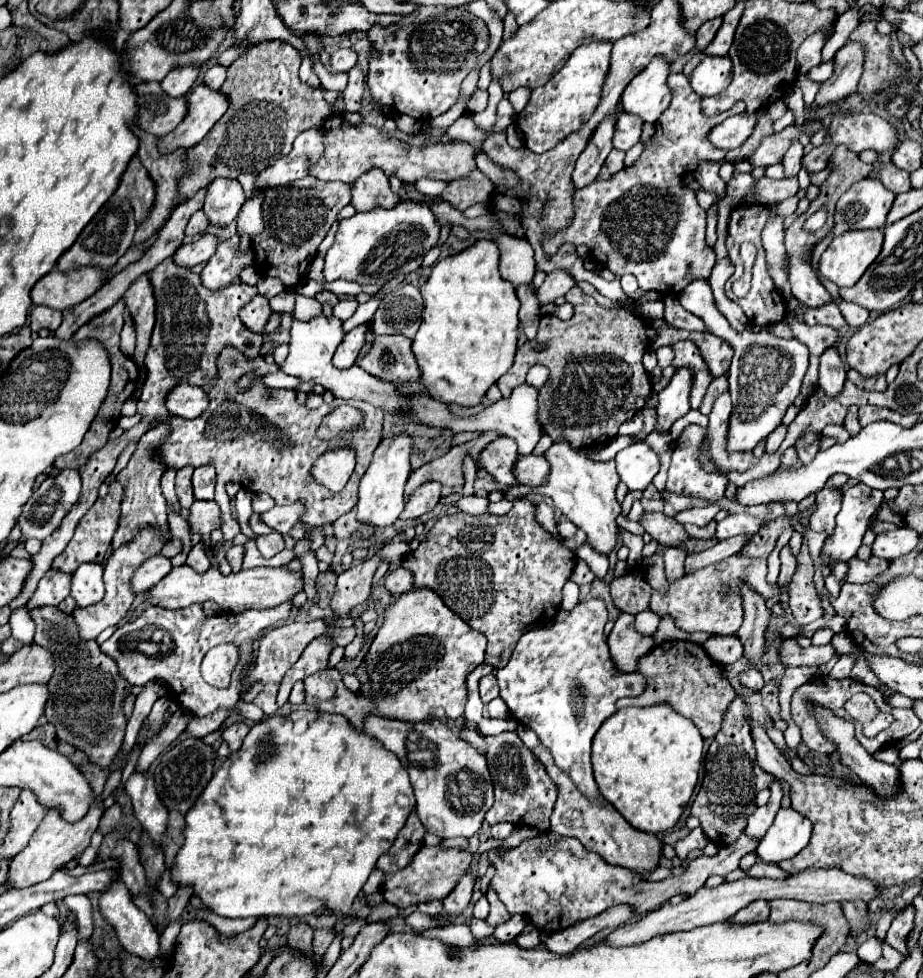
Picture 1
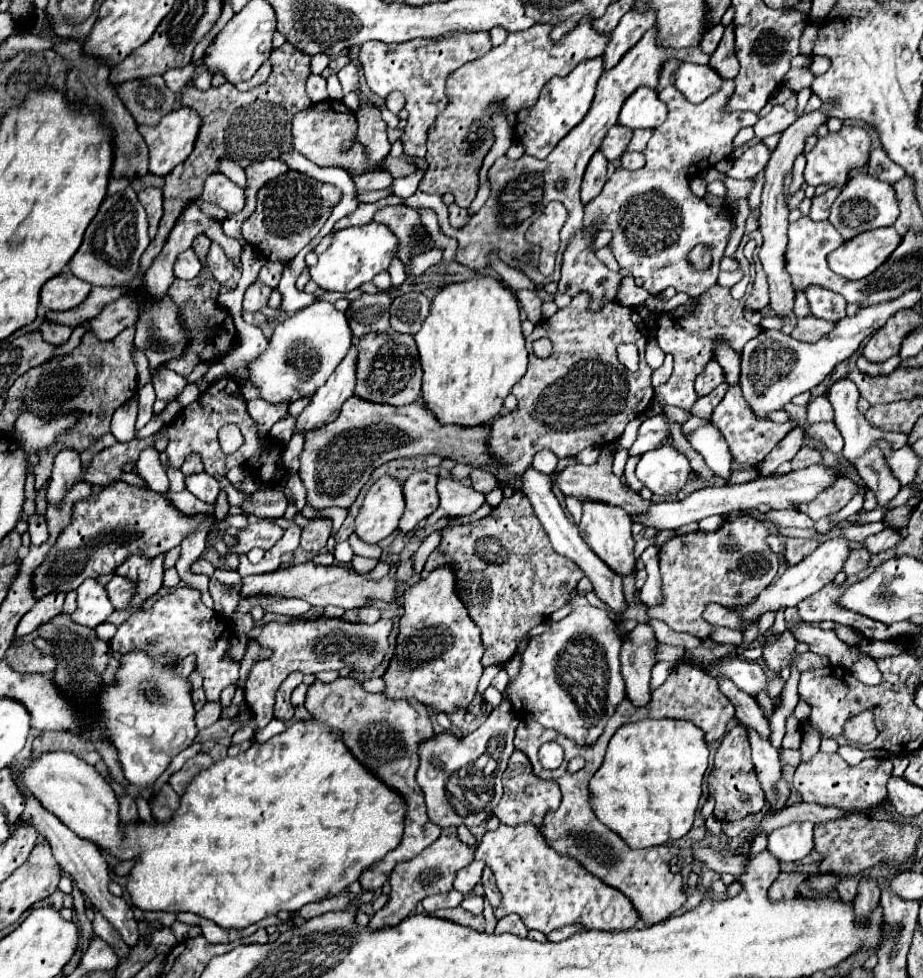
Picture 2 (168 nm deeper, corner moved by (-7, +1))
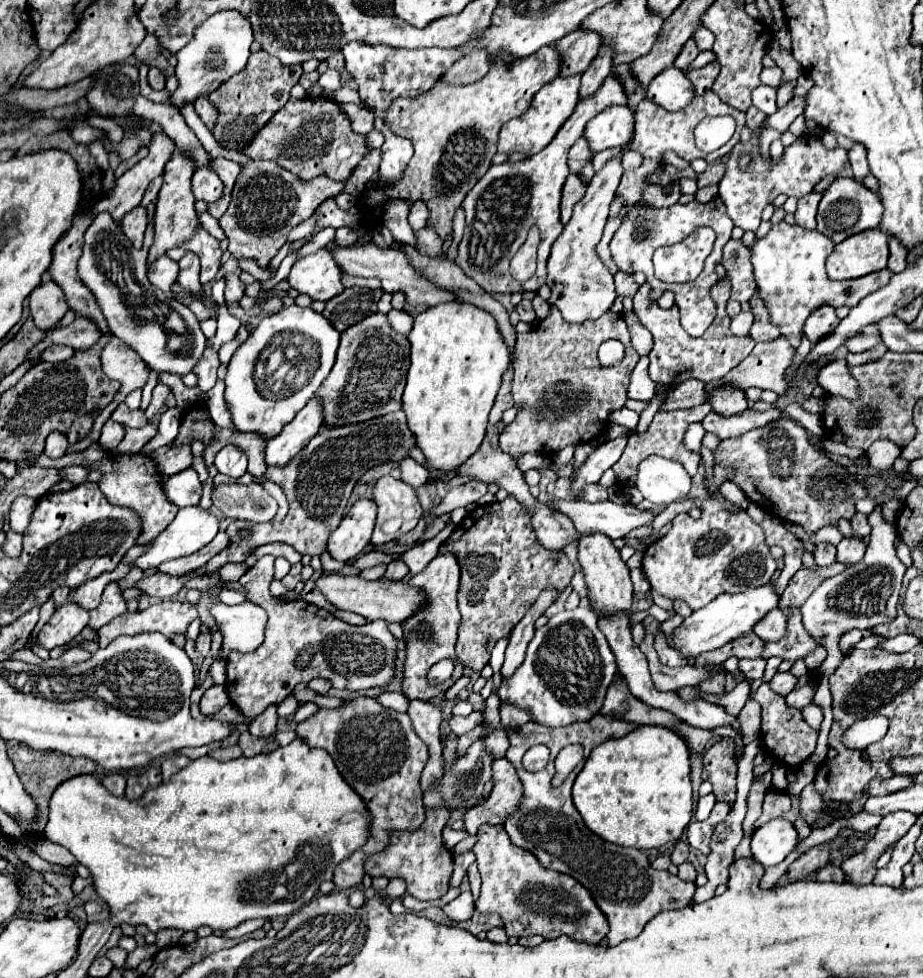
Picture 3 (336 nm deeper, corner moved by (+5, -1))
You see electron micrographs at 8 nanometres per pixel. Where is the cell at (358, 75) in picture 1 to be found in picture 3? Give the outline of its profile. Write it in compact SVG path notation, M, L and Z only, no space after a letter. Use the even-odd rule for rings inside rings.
M271 160L247 162L241 164L241 168L243 174L239 176L239 180L235 180L231 204L227 212L221 216L219 226L229 240L227 250L233 258L253 260L261 268L265 268L271 262L271 258L279 252L291 228L307 220L321 202L325 202L331 196L337 196L345 186L345 182L333 182L327 176L317 176L305 182Z

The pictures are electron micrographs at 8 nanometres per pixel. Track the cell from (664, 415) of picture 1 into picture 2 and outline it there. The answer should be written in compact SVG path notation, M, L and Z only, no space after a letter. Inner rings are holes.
M665 414L645 418L641 428L639 428L639 436L637 436L635 444L631 446L629 454L631 456L641 456L643 452L647 452L651 448L657 448L659 444L669 440L669 436L671 436L671 428L669 428L669 422L667 422Z

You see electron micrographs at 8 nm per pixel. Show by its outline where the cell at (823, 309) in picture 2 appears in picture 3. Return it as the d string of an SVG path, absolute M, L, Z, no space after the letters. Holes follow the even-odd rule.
M823 306L807 318L805 336L809 338L811 344L817 344L819 340L823 340L823 336L827 336L827 332L831 332L831 328L837 328L837 324L839 324L839 318L835 314L835 308Z

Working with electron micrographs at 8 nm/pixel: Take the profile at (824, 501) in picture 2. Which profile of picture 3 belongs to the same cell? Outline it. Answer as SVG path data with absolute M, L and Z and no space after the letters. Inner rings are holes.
M785 416L743 436L721 440L713 450L713 458L713 476L705 478L709 494L717 492L725 480L731 480L761 510L779 520L799 524L809 534L825 526L837 526L843 518L851 520L857 512L855 502L869 494L853 472L811 446L805 428Z

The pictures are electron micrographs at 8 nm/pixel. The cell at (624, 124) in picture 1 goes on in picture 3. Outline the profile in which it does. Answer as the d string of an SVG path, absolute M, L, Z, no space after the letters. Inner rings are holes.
M579 138L573 146L571 146L571 150L569 150L569 156L567 156L567 166L569 166L569 172L573 172L573 174L579 174L581 172L581 168L589 162L589 146L587 146L587 140L583 140L583 138Z

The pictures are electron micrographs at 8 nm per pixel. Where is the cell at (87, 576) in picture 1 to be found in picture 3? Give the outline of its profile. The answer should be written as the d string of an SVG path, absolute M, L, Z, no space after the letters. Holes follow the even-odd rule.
M69 602L55 610L51 620L35 634L29 638L25 648L33 648L35 644L53 650L57 646L69 644L89 622L89 612L83 610L81 606Z

